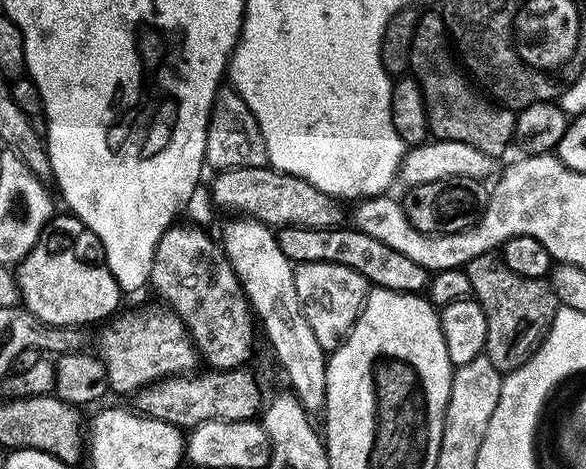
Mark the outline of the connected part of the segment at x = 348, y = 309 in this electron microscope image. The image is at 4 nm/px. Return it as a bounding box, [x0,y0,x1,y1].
[294,261,370,350]

